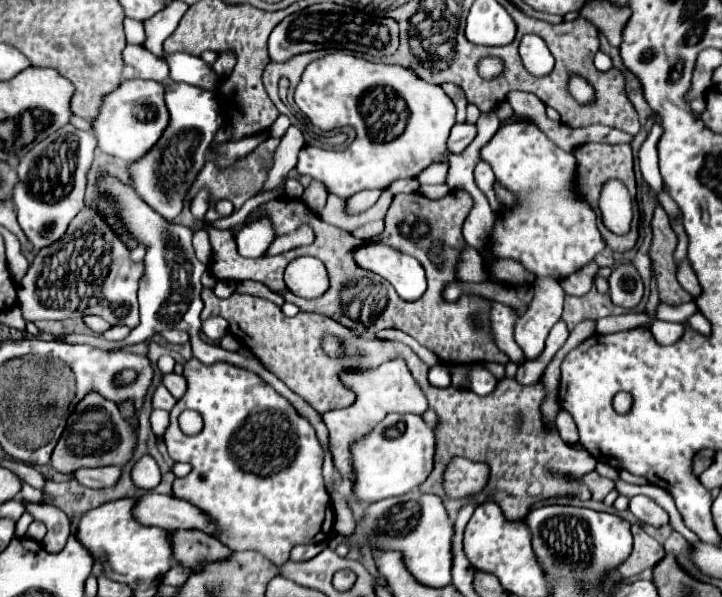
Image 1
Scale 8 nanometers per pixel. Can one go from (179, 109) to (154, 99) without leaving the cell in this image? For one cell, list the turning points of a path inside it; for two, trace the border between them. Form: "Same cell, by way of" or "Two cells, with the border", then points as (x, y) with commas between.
Two cells, with the border (132, 163), (146, 156), (155, 147), (155, 144), (163, 137), (170, 122), (169, 109), (165, 102), (165, 86), (160, 82), (143, 80), (138, 77)

